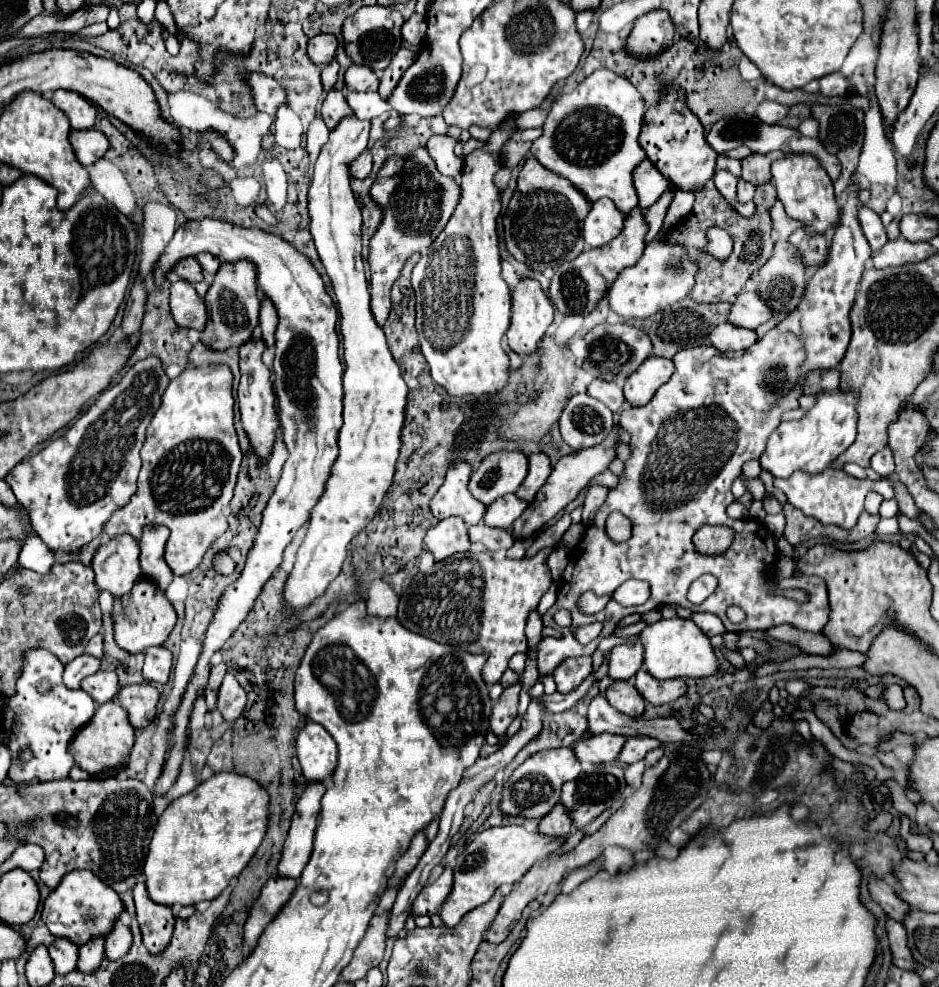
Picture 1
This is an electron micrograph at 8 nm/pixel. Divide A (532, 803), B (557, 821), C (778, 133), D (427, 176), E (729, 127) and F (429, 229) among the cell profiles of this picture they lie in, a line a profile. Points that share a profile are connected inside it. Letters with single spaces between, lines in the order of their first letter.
A
B
C E
D F

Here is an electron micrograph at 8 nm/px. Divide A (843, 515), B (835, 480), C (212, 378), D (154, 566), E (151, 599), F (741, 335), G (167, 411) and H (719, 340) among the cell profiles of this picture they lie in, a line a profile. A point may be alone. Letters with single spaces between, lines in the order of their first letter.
A B
C G
D
E
F H

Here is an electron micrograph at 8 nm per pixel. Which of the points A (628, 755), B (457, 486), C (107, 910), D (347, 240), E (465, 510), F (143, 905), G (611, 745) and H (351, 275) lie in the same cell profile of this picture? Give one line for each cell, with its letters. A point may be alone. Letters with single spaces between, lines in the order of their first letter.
A
B E
C
D H
F
G

